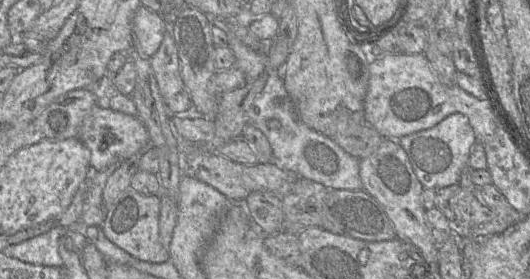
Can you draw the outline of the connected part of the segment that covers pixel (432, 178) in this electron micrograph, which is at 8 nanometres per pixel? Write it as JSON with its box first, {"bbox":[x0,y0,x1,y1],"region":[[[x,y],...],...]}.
{"bbox":[394,113,476,190],"region":[[[453,113],[432,128],[394,140],[406,152],[412,169],[423,188],[438,190],[459,184],[463,170],[468,167],[471,148],[476,142],[476,136],[467,116],[462,113]]]}

